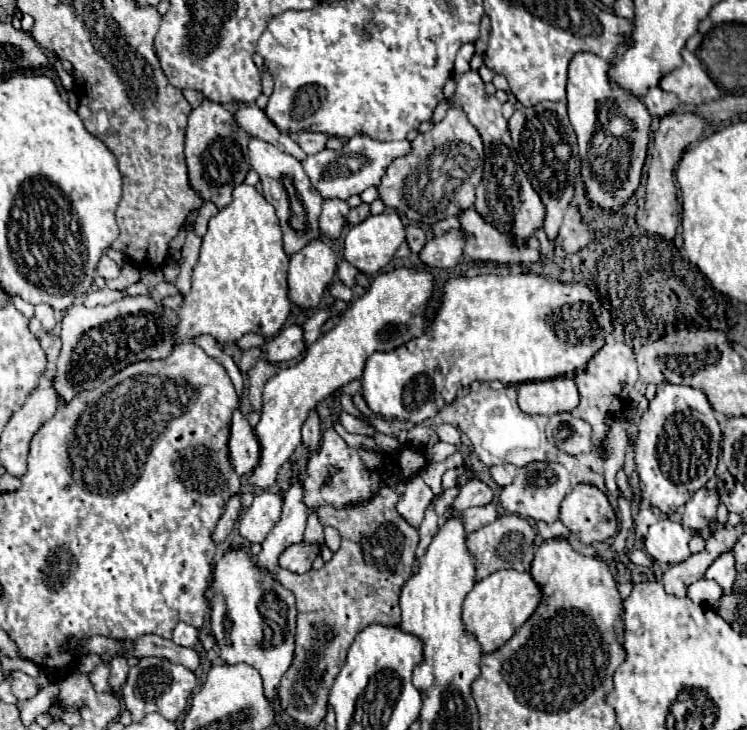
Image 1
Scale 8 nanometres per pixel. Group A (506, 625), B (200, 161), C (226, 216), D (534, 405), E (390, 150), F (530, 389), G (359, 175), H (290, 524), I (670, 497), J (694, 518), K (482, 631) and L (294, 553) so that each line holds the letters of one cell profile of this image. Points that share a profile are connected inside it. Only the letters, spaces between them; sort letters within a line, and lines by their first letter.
A K
B
C
D F
E G
H
I
J
L

